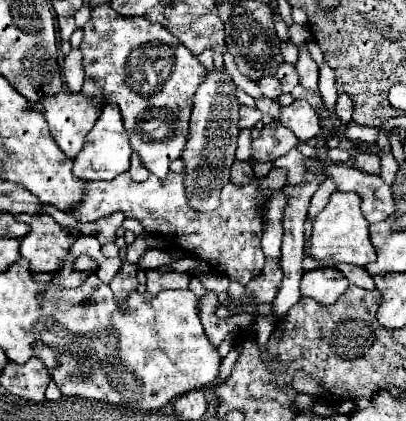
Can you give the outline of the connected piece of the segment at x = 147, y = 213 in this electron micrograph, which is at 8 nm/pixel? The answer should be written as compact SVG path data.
M125 172L109 182L87 182L85 198L71 214L81 222L95 222L115 212L123 212L125 218L139 220L147 232L161 236L165 242L189 252L199 260L205 260L213 272L225 274L231 282L249 284L267 264L267 256L261 250L263 208L265 196L269 196L261 190L263 180L265 178L253 178L245 186L227 182L221 190L221 206L215 212L205 214L189 208L183 174L169 172L165 180L151 174L145 182L133 182L129 172Z

